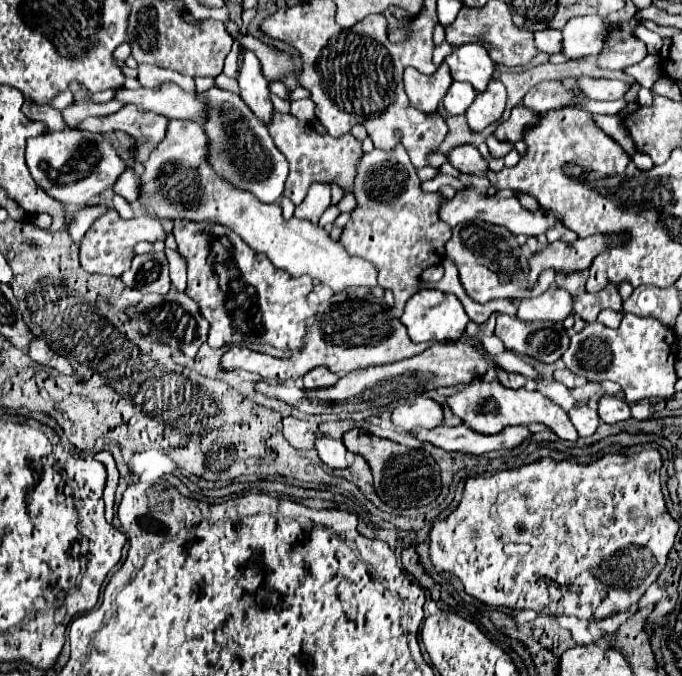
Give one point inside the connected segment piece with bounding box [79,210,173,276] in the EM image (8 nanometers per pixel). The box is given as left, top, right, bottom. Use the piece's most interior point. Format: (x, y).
(107, 248)

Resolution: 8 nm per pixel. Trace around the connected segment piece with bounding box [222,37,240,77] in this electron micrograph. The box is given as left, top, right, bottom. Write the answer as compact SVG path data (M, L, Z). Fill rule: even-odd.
M233 37L233 45L230 53L227 55L222 74L227 77L234 77L238 71L238 56L240 44L236 38Z

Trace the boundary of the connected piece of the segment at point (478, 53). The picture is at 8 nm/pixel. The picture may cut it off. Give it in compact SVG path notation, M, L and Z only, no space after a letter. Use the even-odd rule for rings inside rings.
M465 44L453 50L445 60L451 68L451 76L457 82L469 82L477 92L485 92L487 84L495 78L497 64L481 44Z

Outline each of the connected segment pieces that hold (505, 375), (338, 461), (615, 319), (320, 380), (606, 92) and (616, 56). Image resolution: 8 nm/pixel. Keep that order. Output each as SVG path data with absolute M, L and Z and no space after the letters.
M497 372L497 380L505 386L505 388L523 388L525 386L525 378L521 374L511 374L511 372Z
M321 436L315 442L315 450L319 452L319 458L329 466L329 468L349 468L347 458L347 448L341 440L333 440L329 436Z
M603 310L597 320L599 320L603 326L607 326L607 328L619 328L621 318L623 318L623 314L619 314L619 312L615 312L615 310Z
M315 368L313 372L307 372L303 376L305 388L331 388L339 380L339 374L327 372L327 368Z
M579 78L577 88L589 100L619 100L629 90L625 82L607 78Z
M613 26L607 36L605 50L597 56L597 64L609 70L623 70L637 64L647 54L645 42L627 34L621 26Z

